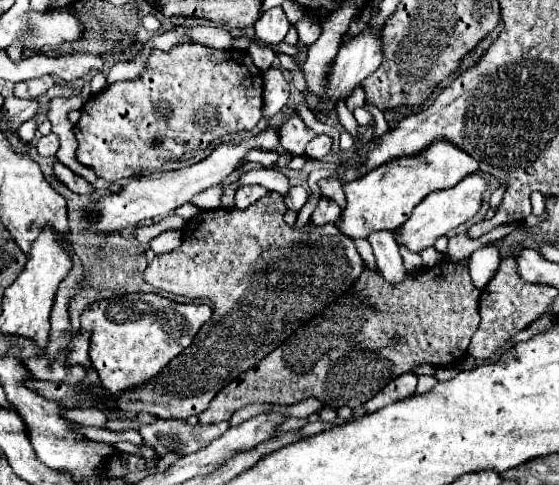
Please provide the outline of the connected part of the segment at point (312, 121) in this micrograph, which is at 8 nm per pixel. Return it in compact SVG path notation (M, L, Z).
M299 103L295 106L295 110L304 123L306 123L307 127L311 128L318 134L327 134L331 136L333 139L332 151L337 155L340 155L340 132L334 127L321 123L306 103Z

